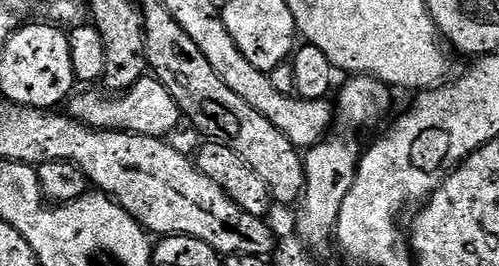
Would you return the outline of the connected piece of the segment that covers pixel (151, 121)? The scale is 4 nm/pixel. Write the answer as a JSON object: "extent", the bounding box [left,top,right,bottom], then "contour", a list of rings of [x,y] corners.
{"extent":[66,75,181,138],"contour":[[[145,75],[133,87],[122,90],[121,95],[110,92],[98,93],[98,88],[91,87],[88,93],[76,92],[66,102],[66,112],[74,121],[82,125],[90,125],[100,131],[122,131],[125,133],[140,133],[146,137],[166,138],[181,122],[181,114],[173,95],[165,91],[165,87],[153,75]]]}

